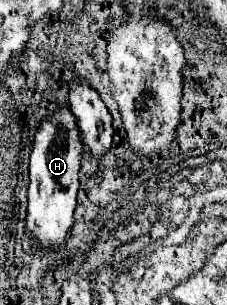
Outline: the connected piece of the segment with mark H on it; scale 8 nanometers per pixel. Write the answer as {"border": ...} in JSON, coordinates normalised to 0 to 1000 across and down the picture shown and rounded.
{"border":[[[300,344],[256,351],[211,390],[194,390],[167,410],[132,508],[115,738],[141,757],[141,777],[159,777],[185,810],[282,797],[308,764],[308,744],[326,738],[344,561],[361,534],[361,502],[370,475],[352,469],[352,423],[335,423],[335,384],[300,357]]]}

